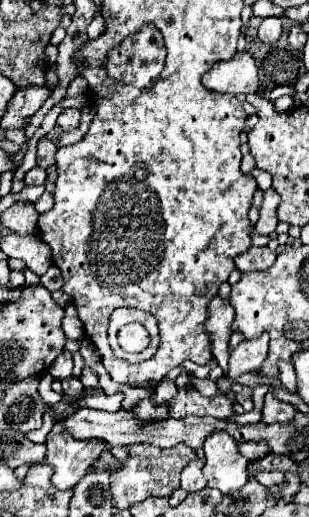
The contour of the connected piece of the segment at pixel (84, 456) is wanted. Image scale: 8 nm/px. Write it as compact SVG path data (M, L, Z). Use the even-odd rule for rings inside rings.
M54 423L52 431L48 433L46 445L46 463L54 469L52 485L60 491L72 489L88 473L90 463L94 463L94 459L98 459L98 455L102 453L100 439L78 441L66 435L62 427L58 427L58 423Z

